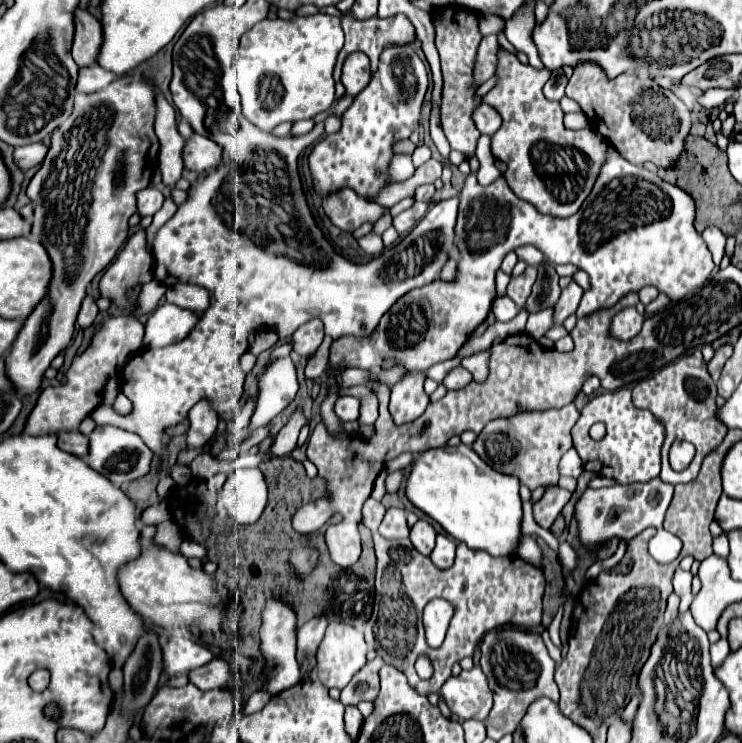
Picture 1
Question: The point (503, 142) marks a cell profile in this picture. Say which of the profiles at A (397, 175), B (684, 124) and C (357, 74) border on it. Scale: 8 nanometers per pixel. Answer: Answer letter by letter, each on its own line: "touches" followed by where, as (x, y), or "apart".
A: apart
B: touches (598, 132)
C: apart

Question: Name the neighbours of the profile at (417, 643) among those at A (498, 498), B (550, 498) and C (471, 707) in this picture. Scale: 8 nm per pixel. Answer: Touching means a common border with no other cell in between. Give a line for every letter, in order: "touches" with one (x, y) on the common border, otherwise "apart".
A: touches (485, 550)
B: apart
C: touches (443, 682)

